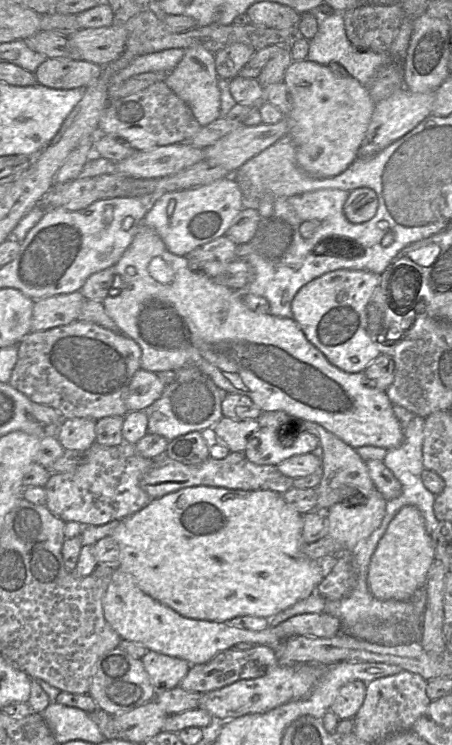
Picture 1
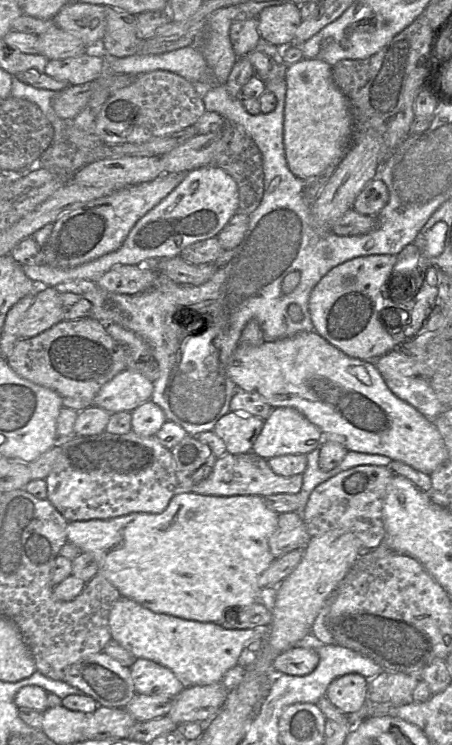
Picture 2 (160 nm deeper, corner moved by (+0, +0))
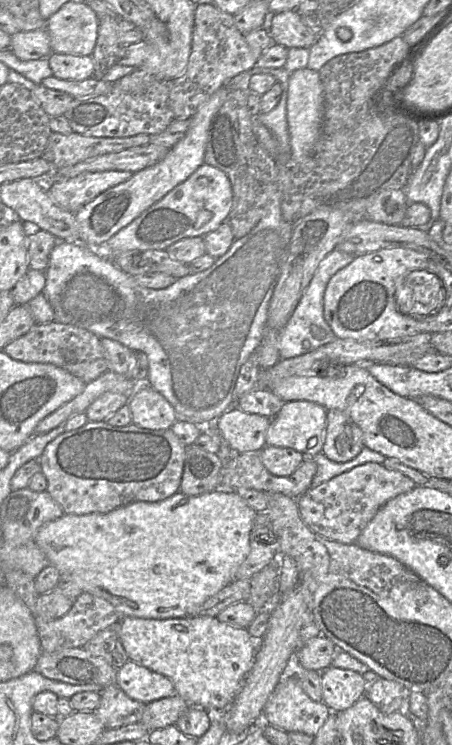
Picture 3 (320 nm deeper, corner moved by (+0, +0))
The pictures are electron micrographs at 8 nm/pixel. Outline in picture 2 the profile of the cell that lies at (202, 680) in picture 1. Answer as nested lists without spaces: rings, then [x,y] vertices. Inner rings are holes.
[[[295,646],[283,653],[281,653],[273,662],[273,670],[275,672],[274,678],[276,674],[287,674],[287,675],[294,675],[294,676],[305,676],[310,674],[315,670],[319,663],[319,655],[317,651],[312,648],[311,646]]]

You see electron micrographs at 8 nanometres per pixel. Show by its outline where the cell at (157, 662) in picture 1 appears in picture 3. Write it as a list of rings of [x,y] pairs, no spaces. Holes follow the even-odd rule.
[[[131,660],[117,669],[115,685],[131,699],[144,704],[175,694],[169,678]]]

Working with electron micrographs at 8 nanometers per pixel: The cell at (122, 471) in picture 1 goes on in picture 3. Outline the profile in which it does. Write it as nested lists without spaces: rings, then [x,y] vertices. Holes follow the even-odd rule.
[[[89,421],[84,426],[64,432],[51,441],[45,447],[39,462],[41,471],[47,479],[47,491],[65,514],[108,513],[132,502],[156,502],[178,492],[183,473],[185,447],[171,428],[149,430],[134,423],[118,427],[106,421]]]

